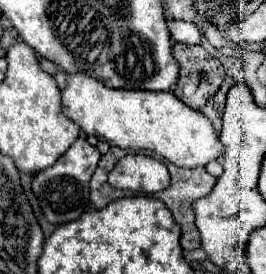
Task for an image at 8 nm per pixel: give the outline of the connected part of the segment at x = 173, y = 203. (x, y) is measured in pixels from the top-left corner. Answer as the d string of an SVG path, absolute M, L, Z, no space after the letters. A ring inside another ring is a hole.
M167 160L163 164L171 174L171 186L153 196L167 206L167 210L173 214L173 220L181 226L181 248L195 250L199 248L199 234L195 228L195 212L191 202L211 194L217 178L211 176L203 166L179 168Z

